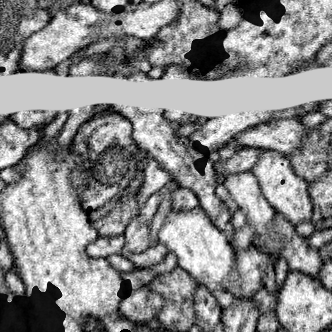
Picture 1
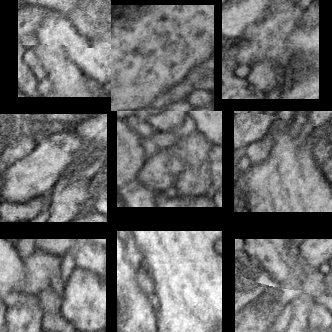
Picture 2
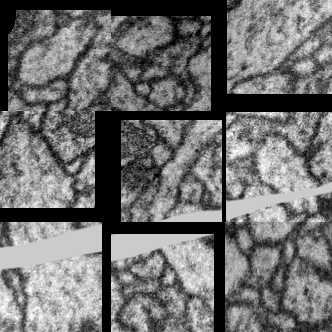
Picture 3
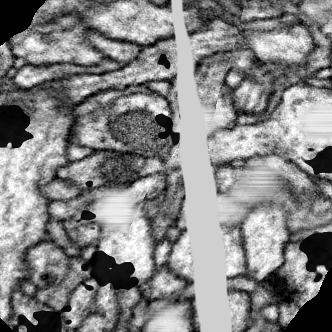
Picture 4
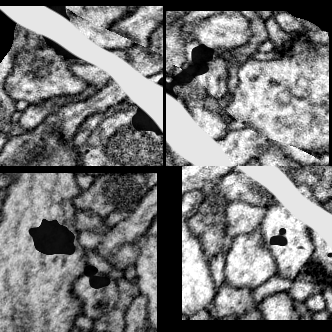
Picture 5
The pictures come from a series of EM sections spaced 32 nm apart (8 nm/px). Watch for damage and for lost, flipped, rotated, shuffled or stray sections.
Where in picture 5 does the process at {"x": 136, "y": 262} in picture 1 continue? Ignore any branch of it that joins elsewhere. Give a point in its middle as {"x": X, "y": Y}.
{"x": 127, "y": 258}

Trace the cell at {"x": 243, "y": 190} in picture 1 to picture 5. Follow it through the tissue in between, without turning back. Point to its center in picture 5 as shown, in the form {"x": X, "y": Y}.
{"x": 246, "y": 266}

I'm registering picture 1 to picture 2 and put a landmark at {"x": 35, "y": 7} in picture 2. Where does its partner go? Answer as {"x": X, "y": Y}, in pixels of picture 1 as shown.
{"x": 252, "y": 148}

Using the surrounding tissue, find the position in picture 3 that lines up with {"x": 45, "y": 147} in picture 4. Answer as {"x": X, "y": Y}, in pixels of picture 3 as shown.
{"x": 48, "y": 178}

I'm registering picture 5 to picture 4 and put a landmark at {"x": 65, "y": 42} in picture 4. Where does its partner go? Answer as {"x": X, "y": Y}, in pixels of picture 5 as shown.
{"x": 51, "y": 77}

